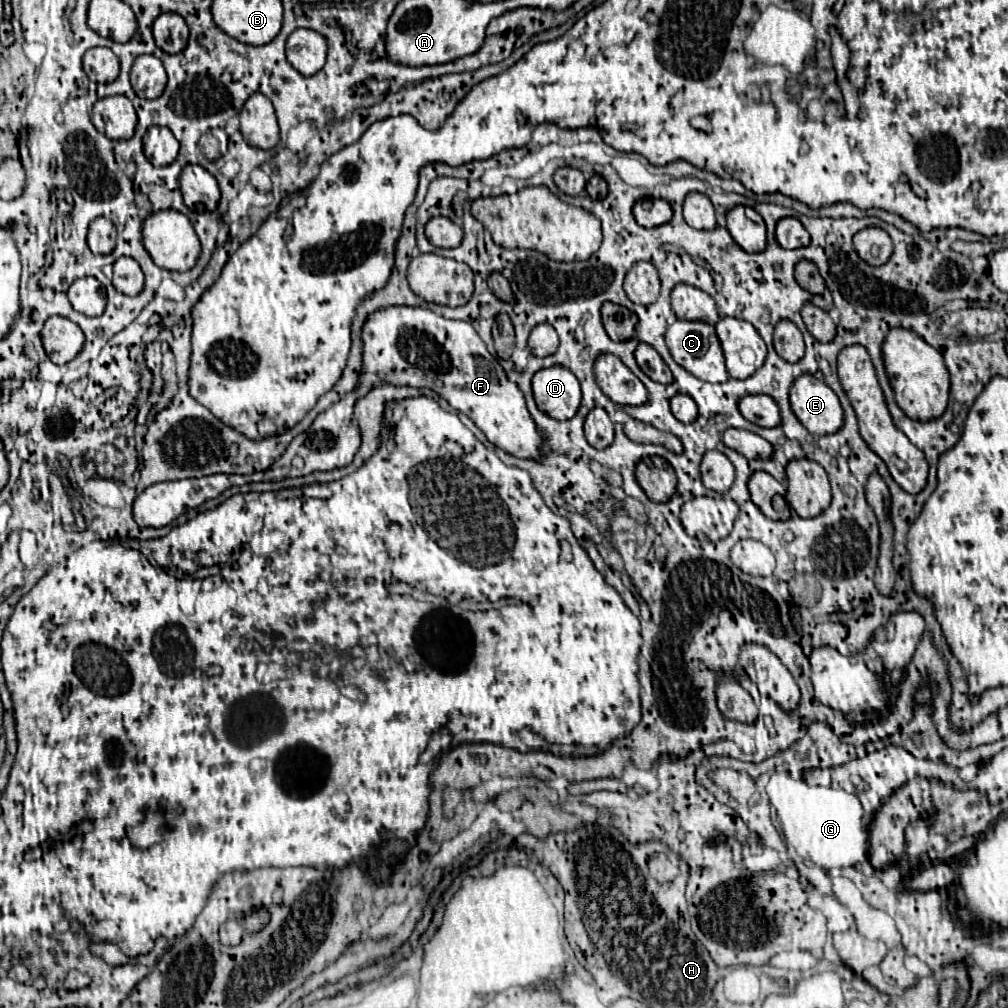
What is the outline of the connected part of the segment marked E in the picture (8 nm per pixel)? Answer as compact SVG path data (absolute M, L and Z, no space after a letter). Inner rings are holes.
M802 374L790 388L790 408L810 434L834 434L842 426L844 410L838 396L816 376Z

